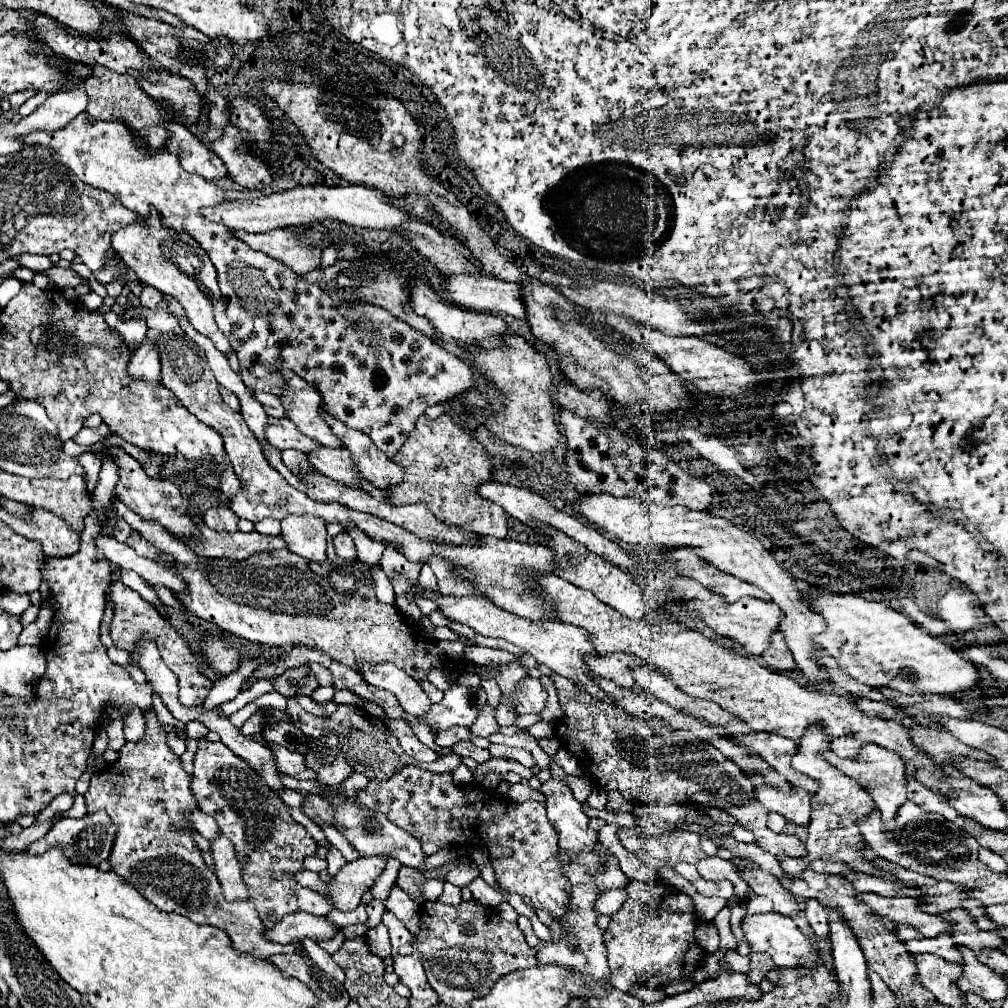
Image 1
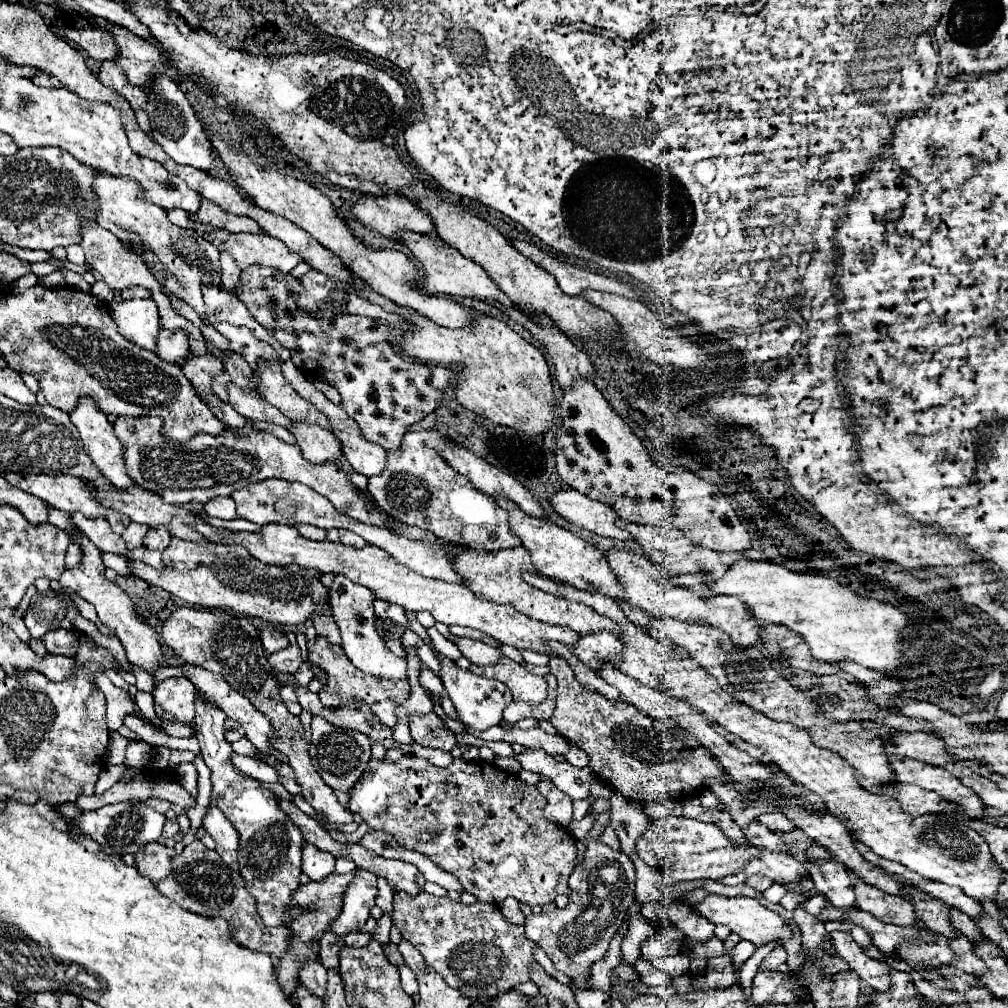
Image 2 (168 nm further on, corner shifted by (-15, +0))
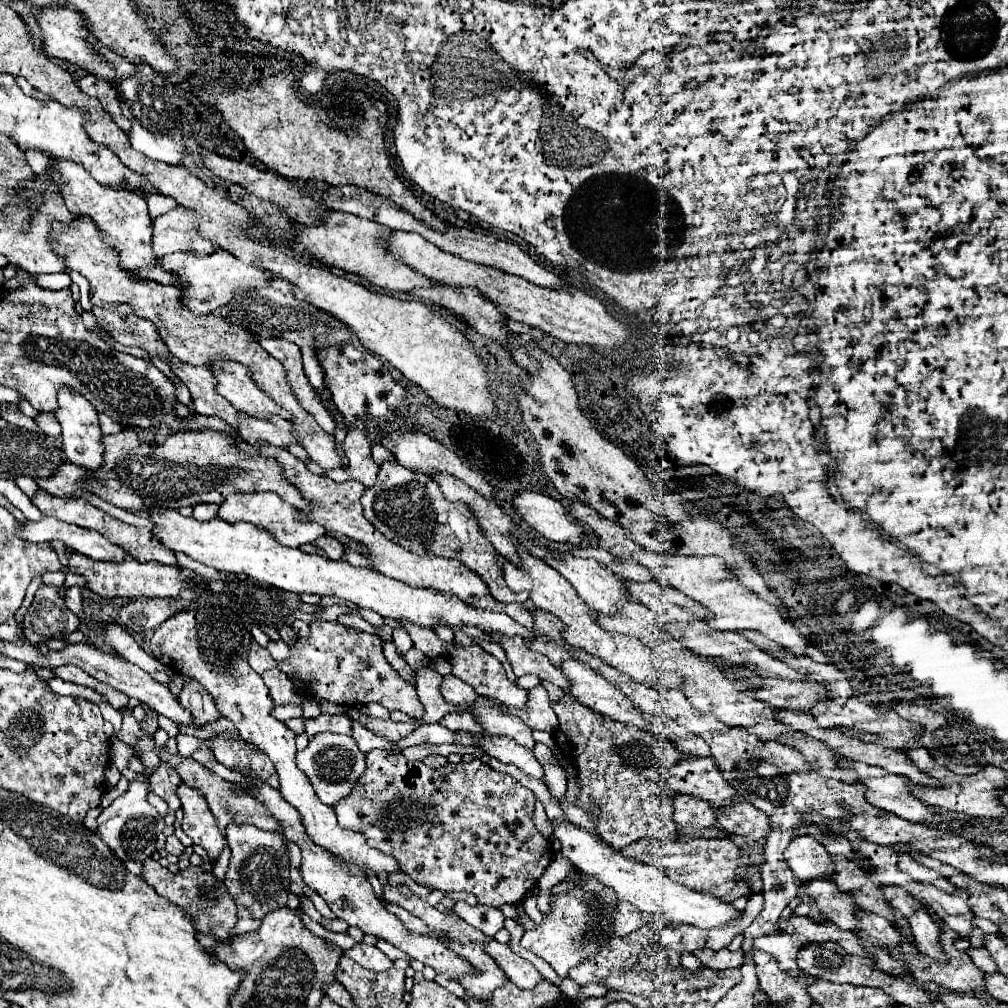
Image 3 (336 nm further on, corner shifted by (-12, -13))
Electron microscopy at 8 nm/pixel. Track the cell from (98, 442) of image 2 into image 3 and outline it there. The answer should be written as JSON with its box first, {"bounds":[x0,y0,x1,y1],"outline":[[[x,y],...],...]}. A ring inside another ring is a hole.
{"bounds":[55,390,105,472],"outline":[[[61,390],[57,398],[59,398],[59,410],[55,412],[55,416],[63,428],[61,438],[63,438],[63,450],[67,454],[67,460],[81,468],[85,466],[87,470],[93,470],[93,472],[99,470],[103,464],[103,452],[105,452],[105,446],[101,442],[103,432],[99,426],[99,412],[91,402],[87,402],[79,394],[73,394],[71,390]]]}

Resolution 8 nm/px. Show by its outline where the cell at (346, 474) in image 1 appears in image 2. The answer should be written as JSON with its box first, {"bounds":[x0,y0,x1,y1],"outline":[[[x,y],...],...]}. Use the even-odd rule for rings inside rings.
{"bounds":[288,421,342,463],"outline":[[[292,421],[292,429],[288,431],[294,435],[296,445],[302,449],[302,457],[310,463],[326,463],[342,455],[336,437],[332,437],[332,433],[320,425],[312,425],[308,421]]]}

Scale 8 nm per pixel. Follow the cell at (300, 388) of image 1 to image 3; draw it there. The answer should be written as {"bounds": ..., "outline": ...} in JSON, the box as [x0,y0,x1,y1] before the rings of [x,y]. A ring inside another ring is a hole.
{"bounds":[209,362,293,420],"outline":[[[213,362],[209,370],[217,378],[217,392],[227,398],[237,410],[245,414],[253,414],[253,418],[271,418],[281,416],[285,420],[293,420],[293,414],[287,414],[285,408],[275,404],[253,380],[253,372],[239,362]]]}

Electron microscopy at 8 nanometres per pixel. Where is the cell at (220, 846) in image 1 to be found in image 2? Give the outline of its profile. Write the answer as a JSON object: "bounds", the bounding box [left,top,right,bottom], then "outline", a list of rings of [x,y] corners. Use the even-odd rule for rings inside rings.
{"bounds":[202,805,238,869],"outline":[[[208,805],[208,811],[202,819],[202,827],[216,841],[216,853],[222,857],[222,861],[226,861],[232,869],[238,869],[238,833],[216,805]]]}

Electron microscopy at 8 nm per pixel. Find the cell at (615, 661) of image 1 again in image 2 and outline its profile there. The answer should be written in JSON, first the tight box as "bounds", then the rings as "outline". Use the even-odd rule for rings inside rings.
{"bounds":[572,631,622,669],"outline":[[[596,631],[588,635],[580,635],[580,641],[572,645],[572,653],[590,669],[598,669],[602,663],[620,661],[622,643],[616,635],[608,631]]]}

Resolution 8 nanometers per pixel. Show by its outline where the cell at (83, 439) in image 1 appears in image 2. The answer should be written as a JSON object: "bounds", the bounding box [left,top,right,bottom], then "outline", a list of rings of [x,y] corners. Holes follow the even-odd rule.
{"bounds":[114,417,392,527],"outline":[[[118,417],[114,423],[114,433],[124,445],[124,461],[132,481],[142,489],[160,495],[166,503],[188,505],[192,499],[206,503],[208,499],[232,495],[234,491],[262,479],[286,479],[308,485],[316,493],[324,495],[336,507],[336,511],[352,519],[382,527],[392,521],[392,517],[382,511],[366,511],[362,495],[356,493],[358,489],[338,467],[312,465],[310,461],[304,461],[296,445],[284,443],[268,431],[256,431],[252,427],[228,427],[222,435],[216,437],[208,433],[196,433],[196,437],[186,441],[182,447],[182,443],[168,441],[168,437],[160,435],[162,425],[164,421],[160,421],[160,417]]]}

